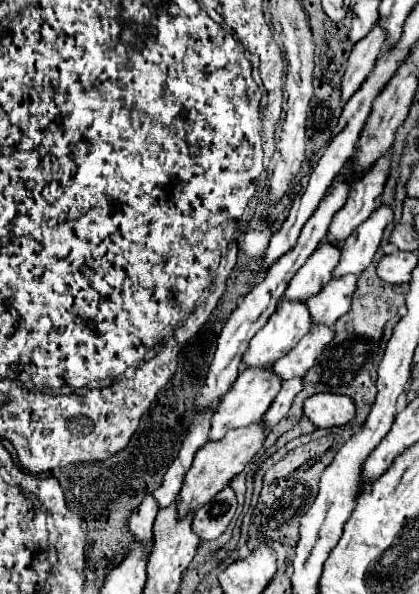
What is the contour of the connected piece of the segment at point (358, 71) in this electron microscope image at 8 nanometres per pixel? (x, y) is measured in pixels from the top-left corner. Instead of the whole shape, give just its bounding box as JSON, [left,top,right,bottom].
[340,24,386,102]

